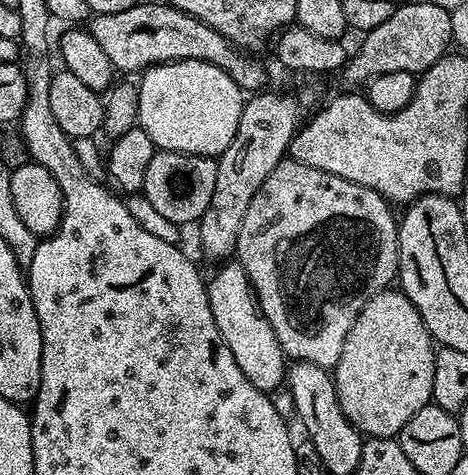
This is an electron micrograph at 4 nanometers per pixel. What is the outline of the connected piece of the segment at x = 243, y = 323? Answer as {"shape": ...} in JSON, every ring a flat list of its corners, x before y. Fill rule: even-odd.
{"shape":[[228,260,216,269,219,270,207,281,207,298,209,307,213,311,213,319,217,323,217,331,221,331,221,339,225,339,229,351,233,351,237,367,245,371,245,379,249,379,253,387,270,394,278,390,285,381,283,348,279,345,269,319,265,319,259,301,255,297,255,291,247,280,247,273,238,260]]}

